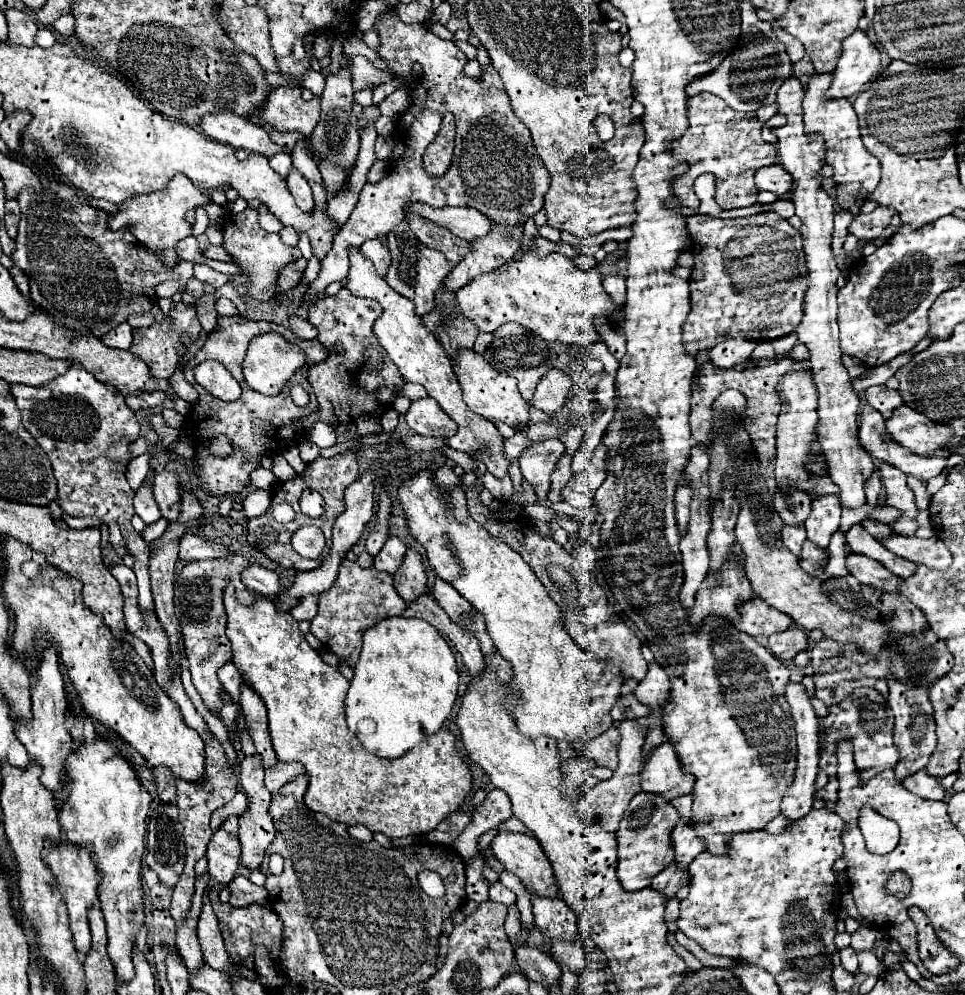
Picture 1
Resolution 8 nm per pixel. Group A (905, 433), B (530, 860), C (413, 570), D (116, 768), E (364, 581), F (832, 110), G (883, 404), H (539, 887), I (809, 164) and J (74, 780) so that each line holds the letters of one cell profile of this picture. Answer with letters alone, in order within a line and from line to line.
A
B H
C
D J
E
F
G
I

